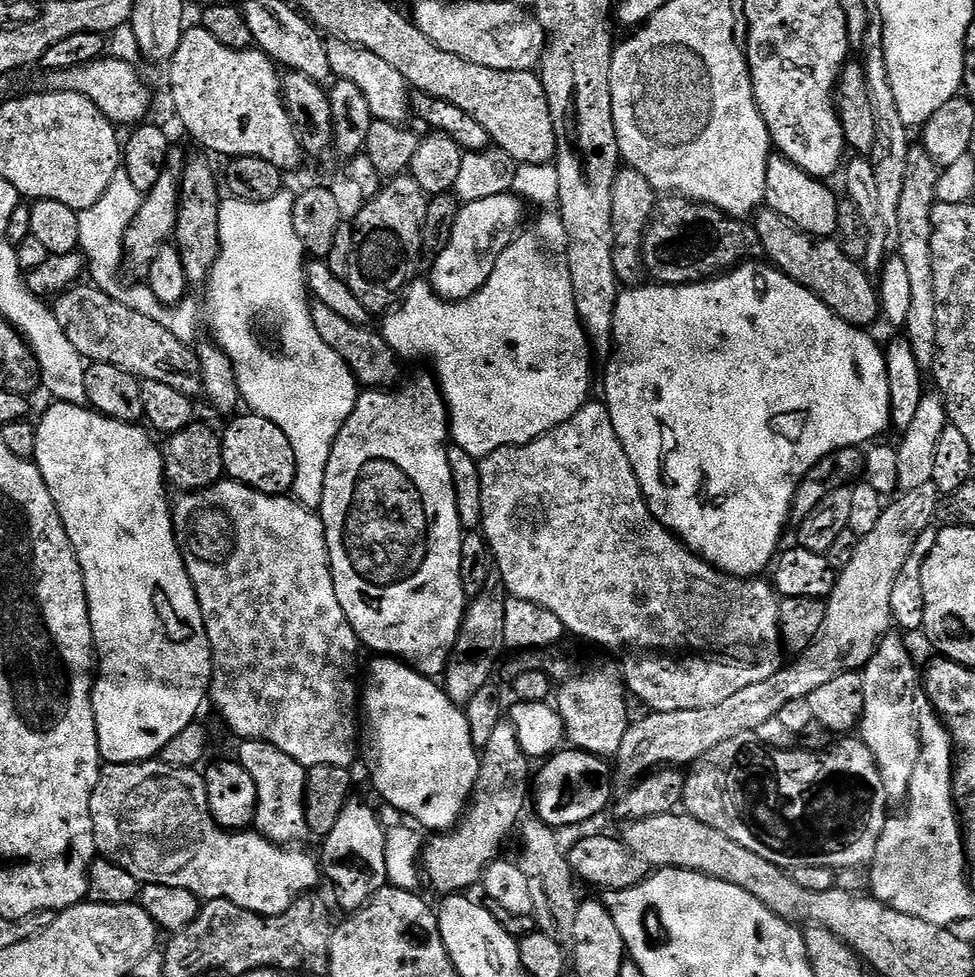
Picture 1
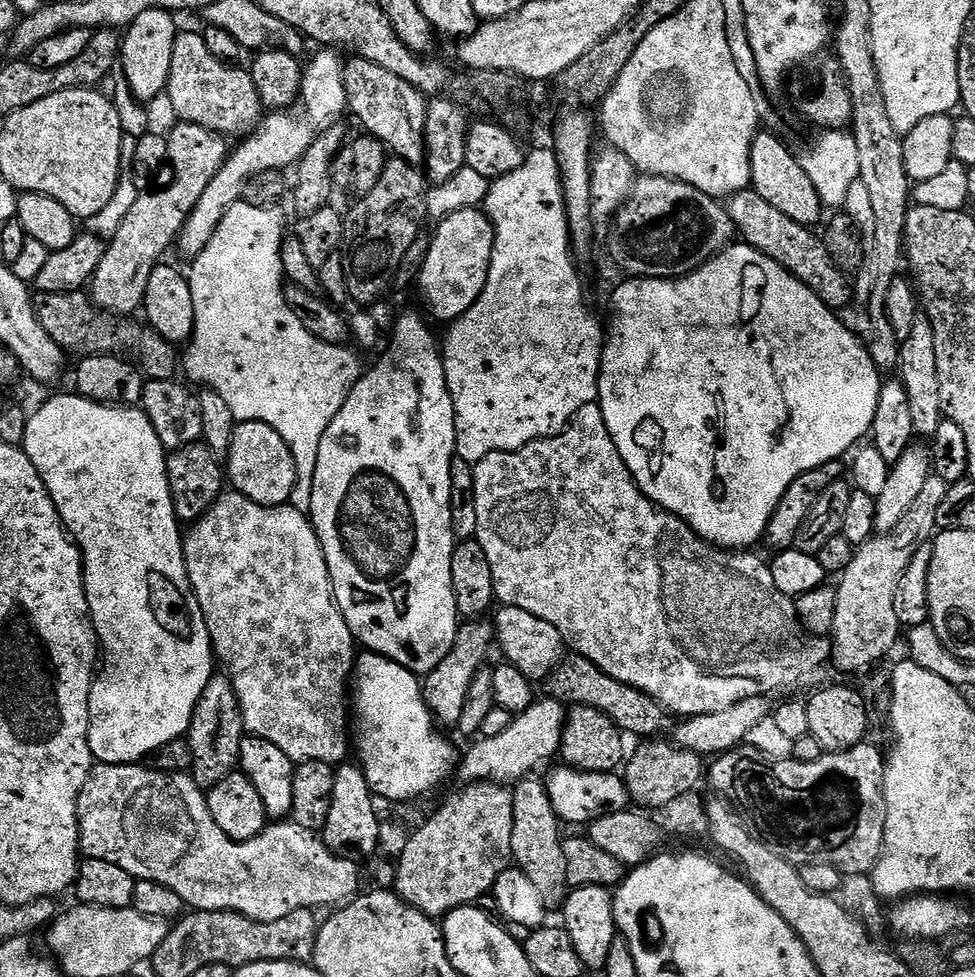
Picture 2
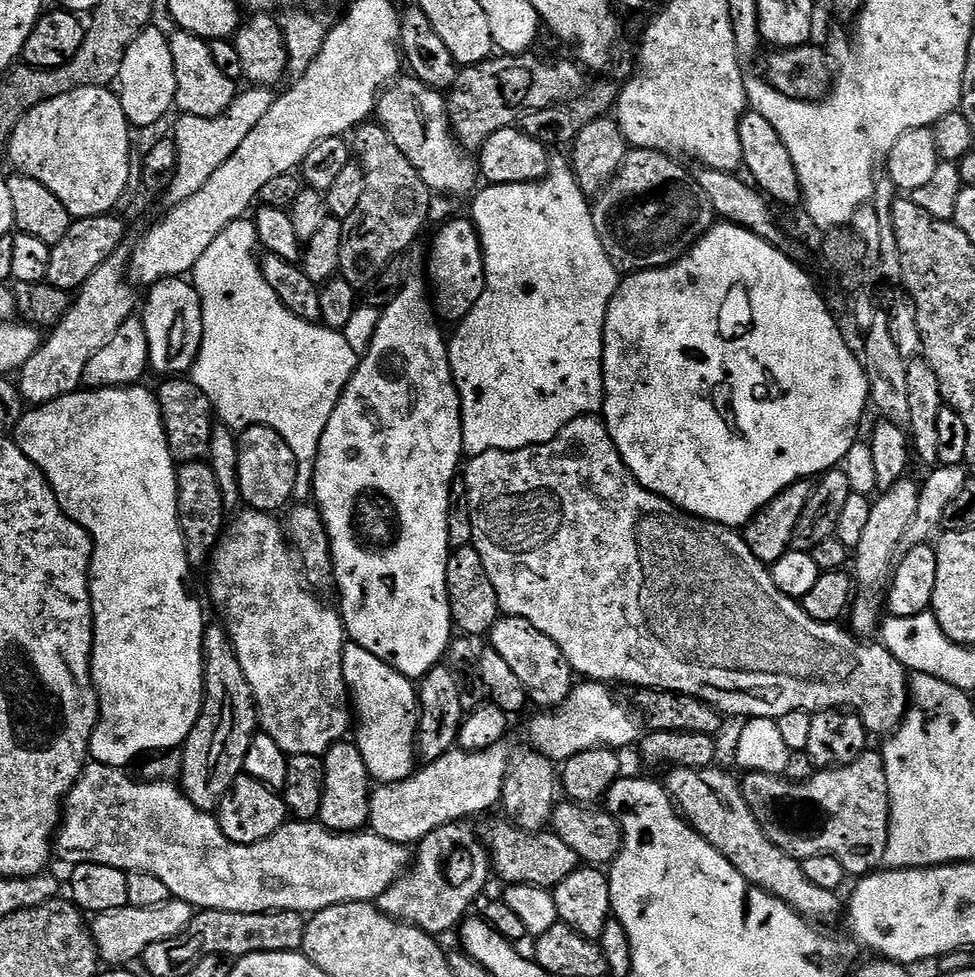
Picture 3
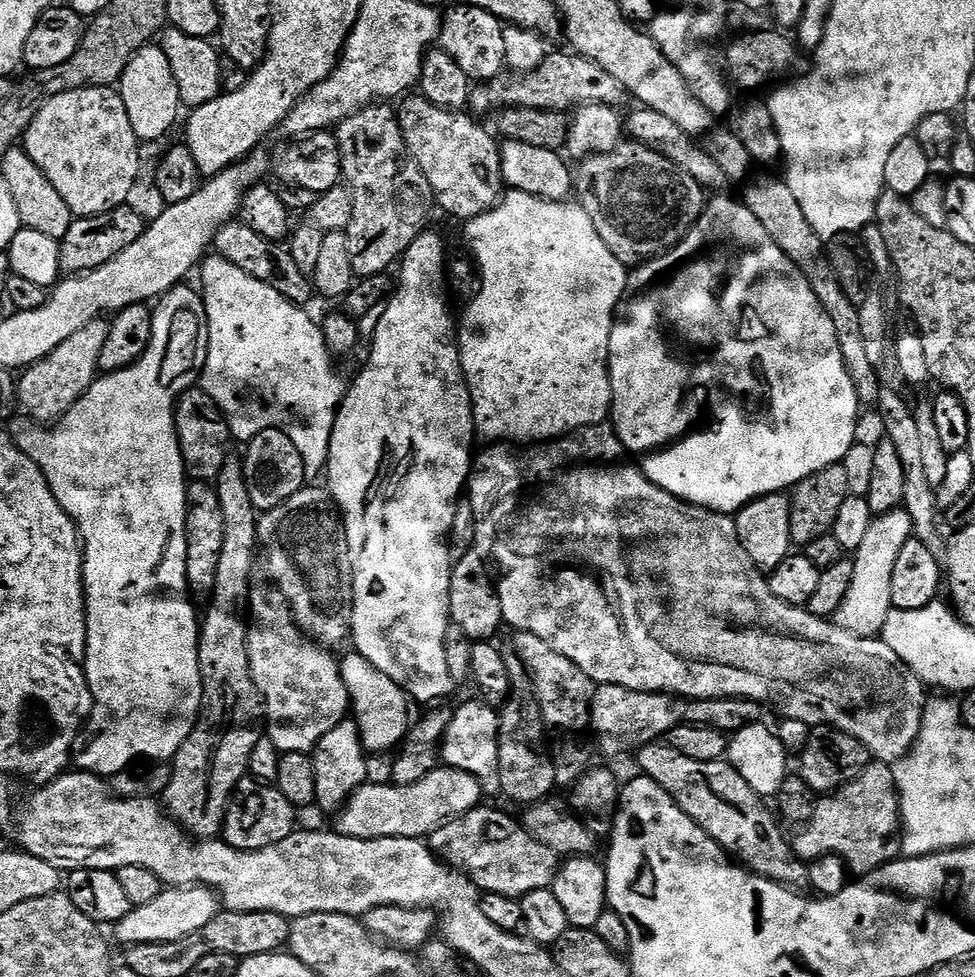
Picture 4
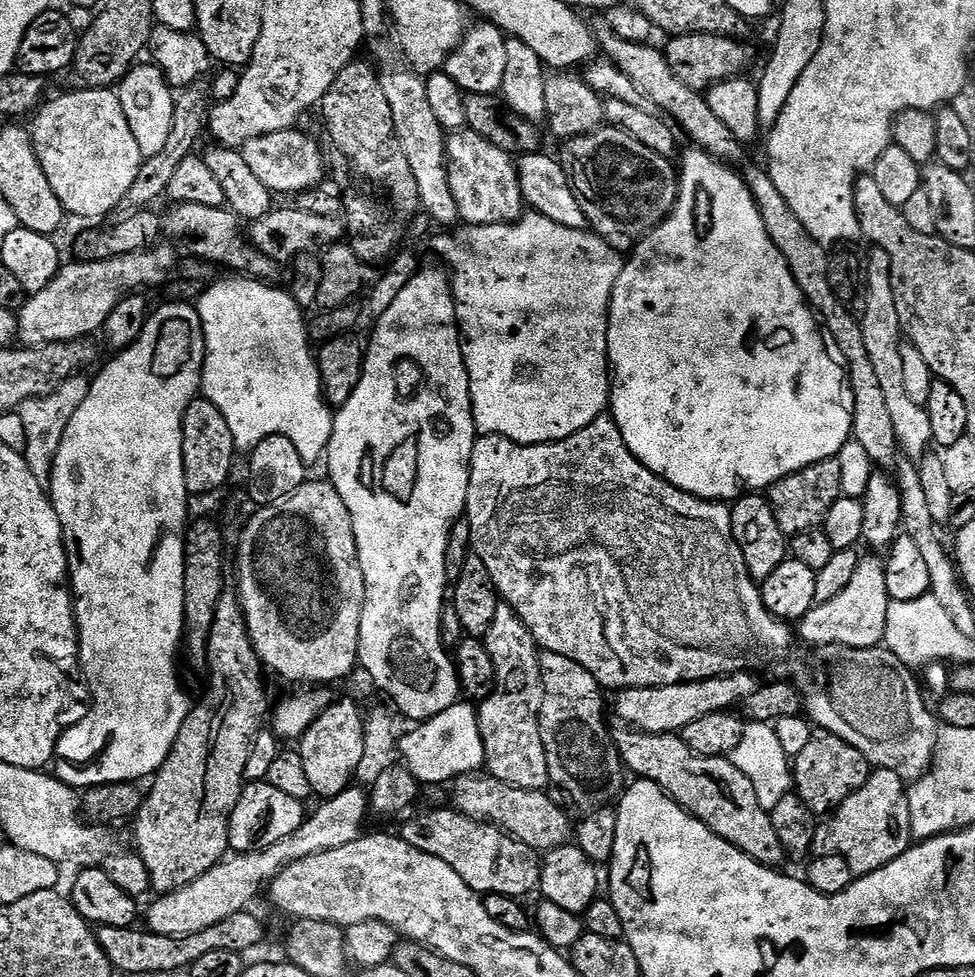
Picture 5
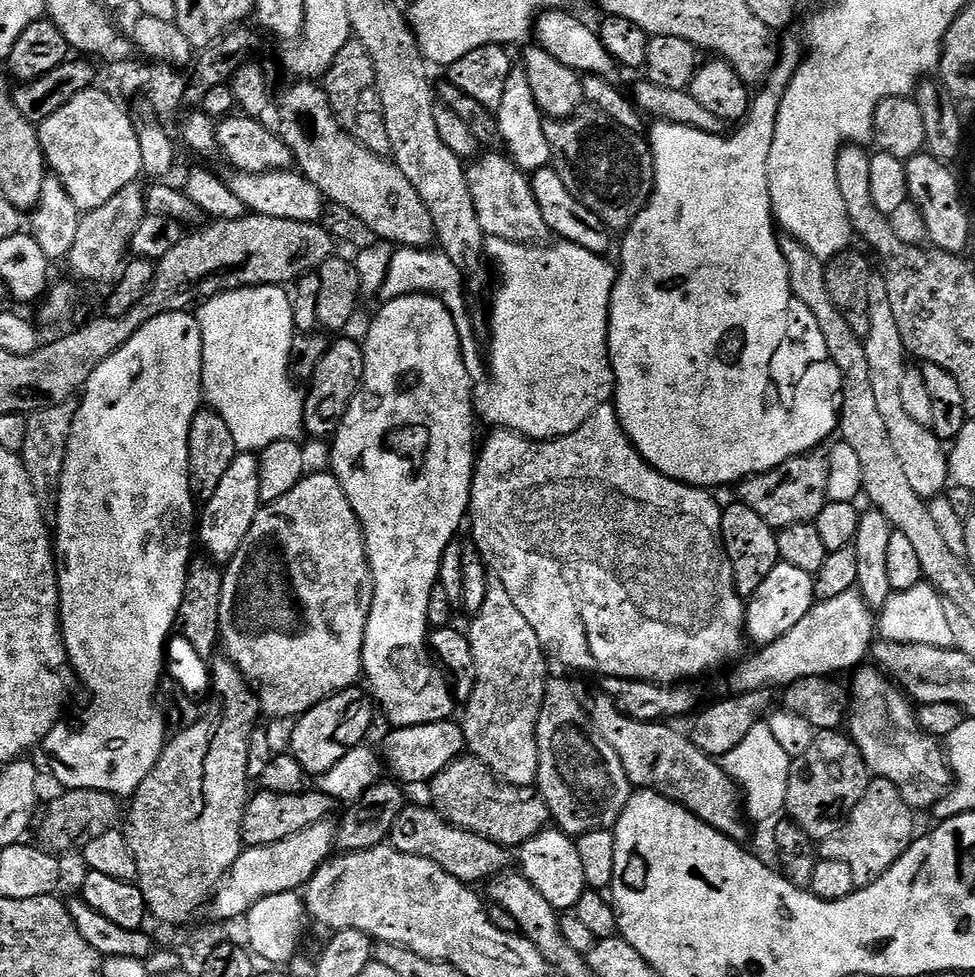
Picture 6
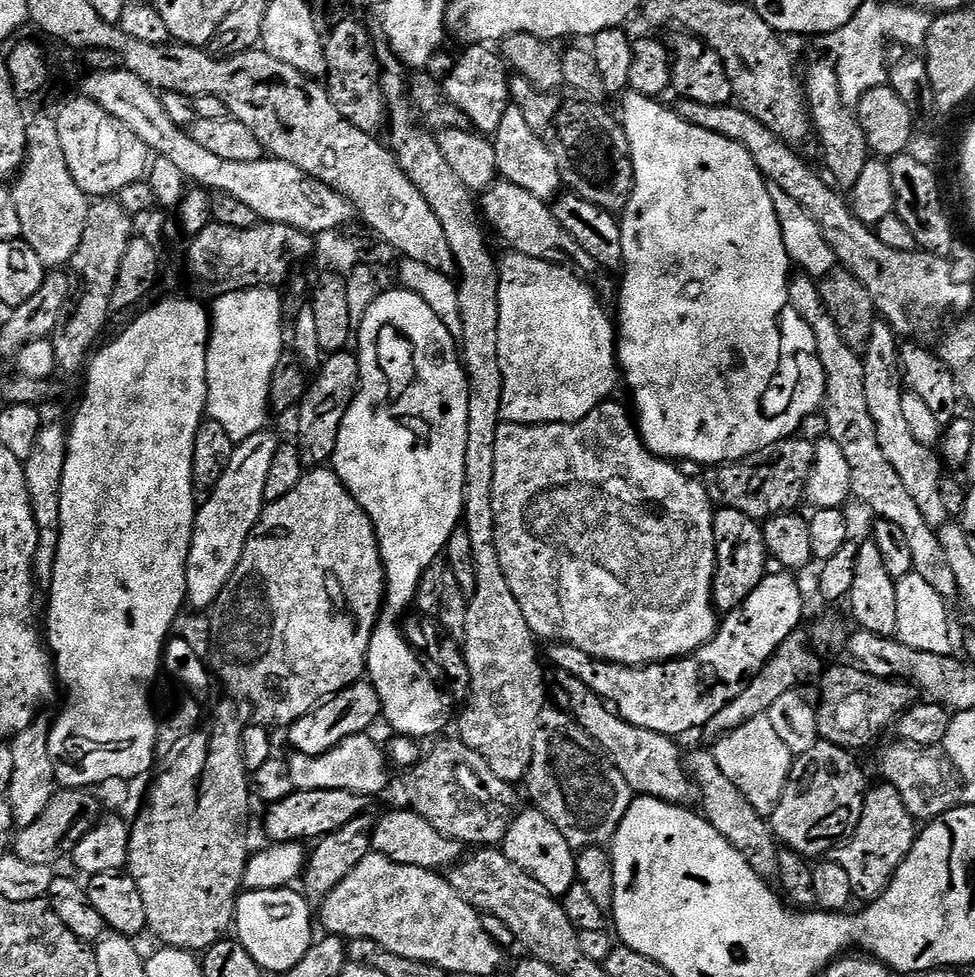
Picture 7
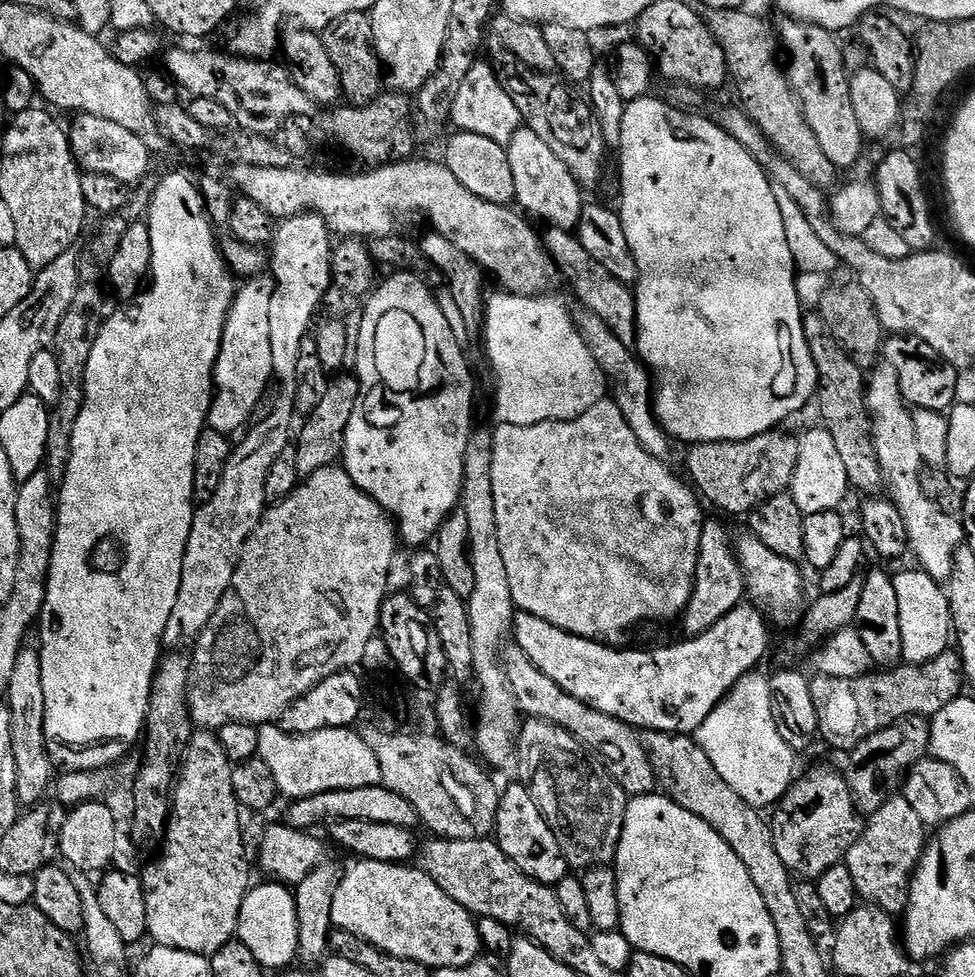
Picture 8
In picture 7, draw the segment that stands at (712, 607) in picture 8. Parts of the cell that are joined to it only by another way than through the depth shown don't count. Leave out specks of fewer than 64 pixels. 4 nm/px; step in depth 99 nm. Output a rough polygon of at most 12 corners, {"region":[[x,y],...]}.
{"region":[[742,510],[712,517],[717,613],[742,606],[764,581],[763,527]]}

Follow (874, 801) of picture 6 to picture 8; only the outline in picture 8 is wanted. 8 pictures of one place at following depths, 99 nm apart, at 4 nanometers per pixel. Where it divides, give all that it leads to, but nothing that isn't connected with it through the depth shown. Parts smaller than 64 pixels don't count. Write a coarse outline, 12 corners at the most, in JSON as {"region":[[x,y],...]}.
{"region":[[903,794],[843,858],[863,903],[908,909],[926,825]]}

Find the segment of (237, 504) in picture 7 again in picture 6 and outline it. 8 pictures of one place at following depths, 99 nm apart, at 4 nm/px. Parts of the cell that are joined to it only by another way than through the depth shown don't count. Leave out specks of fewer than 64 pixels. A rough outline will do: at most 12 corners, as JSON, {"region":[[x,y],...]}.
{"region":[[237,454],[198,516],[216,562],[238,554],[262,506],[259,459]]}

